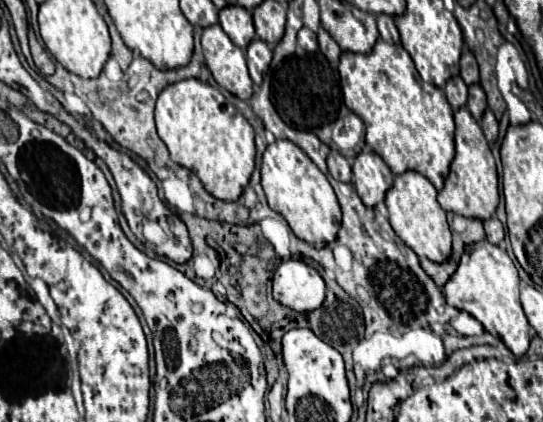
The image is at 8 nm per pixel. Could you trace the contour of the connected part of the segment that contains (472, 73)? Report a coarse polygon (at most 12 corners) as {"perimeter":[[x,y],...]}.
{"perimeter":[[470,49],[462,51],[460,77],[478,83],[478,65]]}

